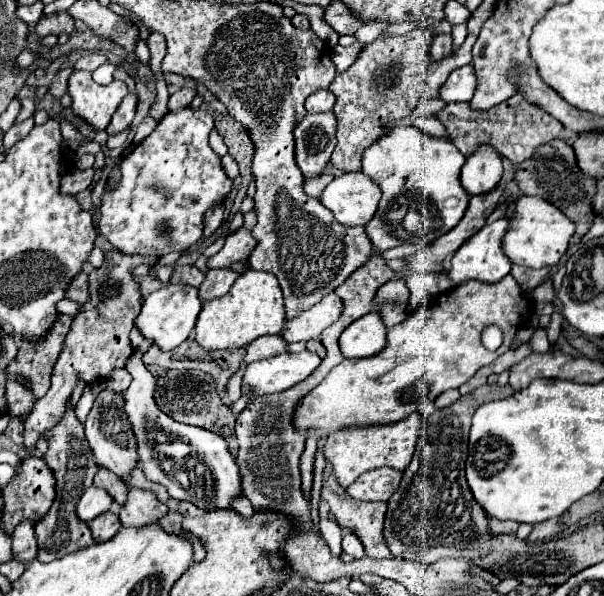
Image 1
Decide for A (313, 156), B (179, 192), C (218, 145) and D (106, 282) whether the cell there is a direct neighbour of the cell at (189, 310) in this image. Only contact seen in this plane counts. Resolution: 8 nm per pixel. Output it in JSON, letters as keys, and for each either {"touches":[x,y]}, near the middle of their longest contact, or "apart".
{"A":"apart","B":"apart","C":"apart","D":{"touches":[138,314]}}

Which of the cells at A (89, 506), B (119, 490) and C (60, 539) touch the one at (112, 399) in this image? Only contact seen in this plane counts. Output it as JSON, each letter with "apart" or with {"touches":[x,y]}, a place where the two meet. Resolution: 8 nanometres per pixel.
{"A":"apart","B":{"touches":[113,472]},"C":{"touches":[89,445]}}

